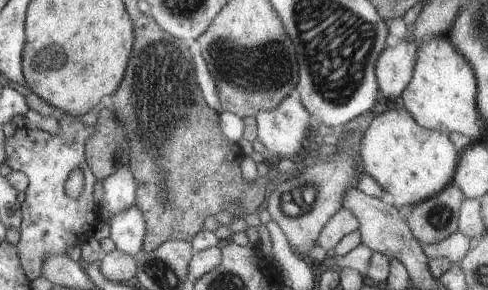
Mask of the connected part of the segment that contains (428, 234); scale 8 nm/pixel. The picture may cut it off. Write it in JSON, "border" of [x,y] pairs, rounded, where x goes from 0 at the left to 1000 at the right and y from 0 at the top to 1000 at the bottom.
{"border":[[[922,634],[893,676],[848,707],[834,755],[846,810],[865,845],[887,845],[939,797],[941,724],[953,686],[953,669]]]}

